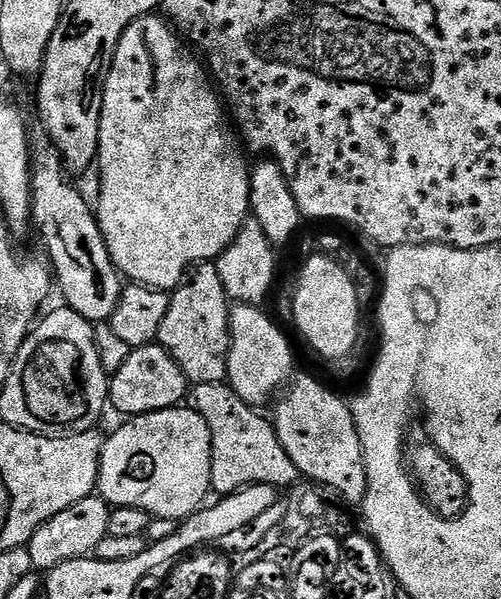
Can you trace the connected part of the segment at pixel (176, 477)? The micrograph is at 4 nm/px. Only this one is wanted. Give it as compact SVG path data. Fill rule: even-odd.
M178 407L176 409L168 409L167 411L155 411L148 413L142 417L130 417L114 431L110 437L104 438L101 447L101 459L97 466L97 487L96 492L106 501L110 507L139 507L143 511L147 511L150 518L171 519L182 522L185 518L190 517L192 513L196 513L198 509L206 504L207 498L210 496L213 484L211 483L211 455L213 448L211 447L211 433L207 427L207 419L203 419L203 415L199 415L194 409L188 407Z

